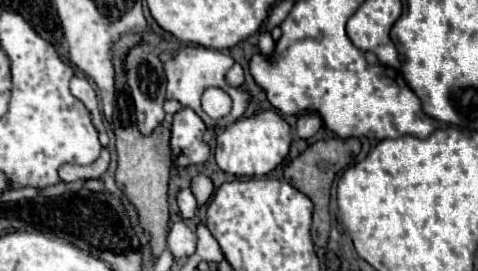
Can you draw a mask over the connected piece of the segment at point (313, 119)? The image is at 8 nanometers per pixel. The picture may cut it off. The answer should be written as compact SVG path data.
M304 114L296 122L296 136L302 140L308 140L320 130L320 126L322 126L322 122L320 122L318 114Z

